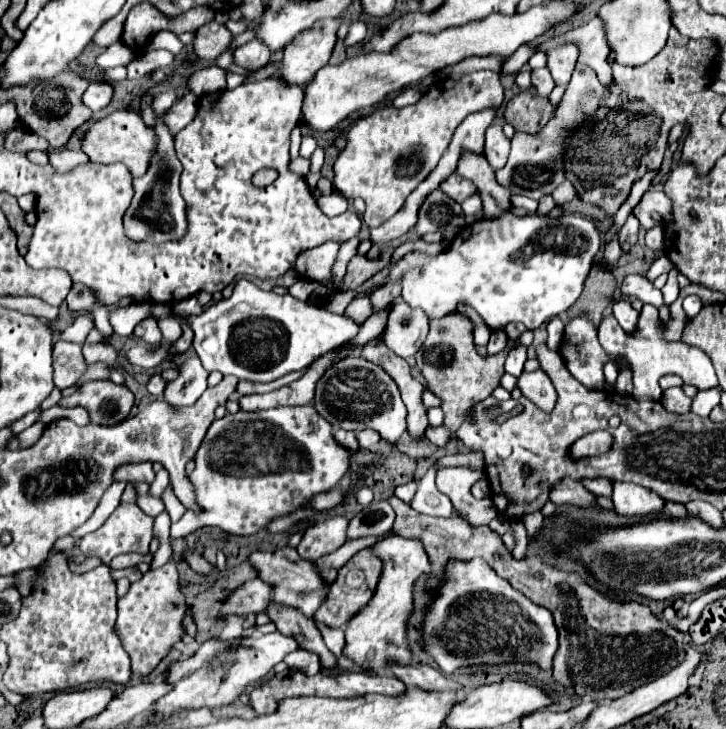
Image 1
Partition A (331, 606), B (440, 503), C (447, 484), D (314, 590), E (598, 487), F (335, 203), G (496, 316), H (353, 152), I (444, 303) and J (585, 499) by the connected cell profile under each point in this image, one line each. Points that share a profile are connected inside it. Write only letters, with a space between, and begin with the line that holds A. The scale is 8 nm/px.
A
B
C
D
E
F
G I
H
J

